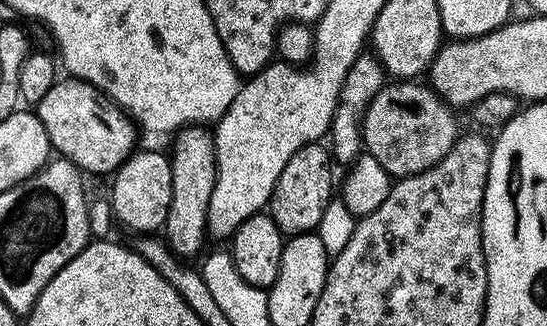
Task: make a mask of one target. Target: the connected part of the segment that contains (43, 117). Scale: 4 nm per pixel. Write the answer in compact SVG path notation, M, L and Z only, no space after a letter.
M61 78L41 99L36 112L48 132L51 148L83 172L113 174L135 150L138 129L133 118L87 81Z

